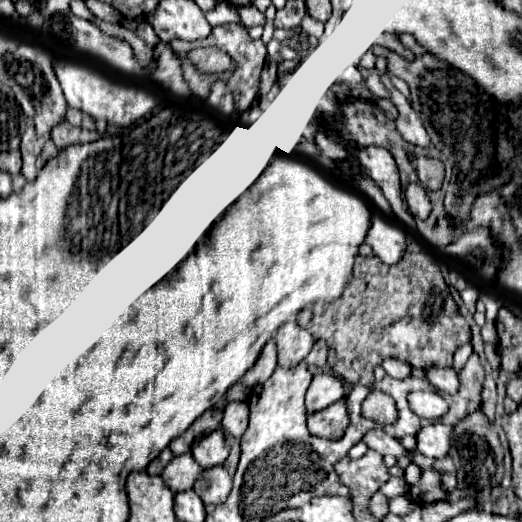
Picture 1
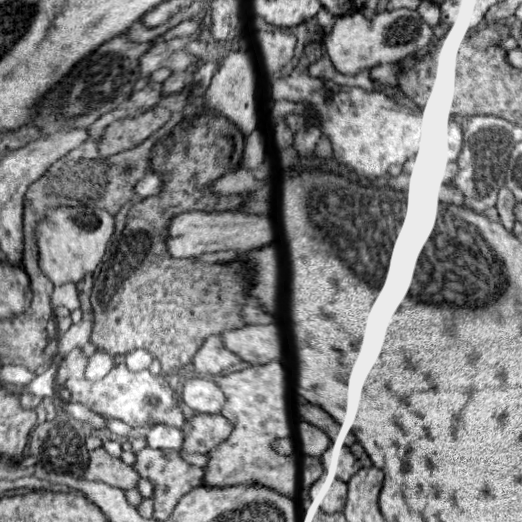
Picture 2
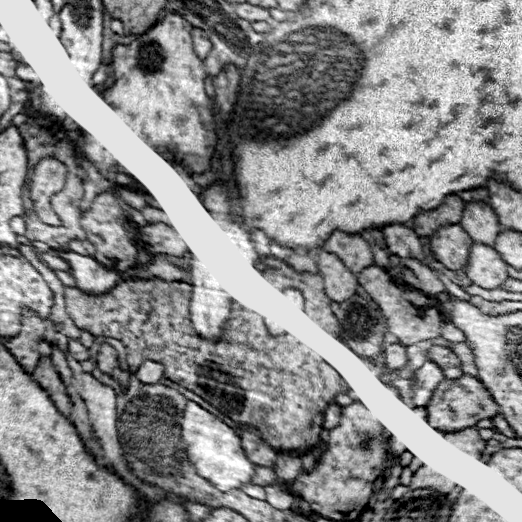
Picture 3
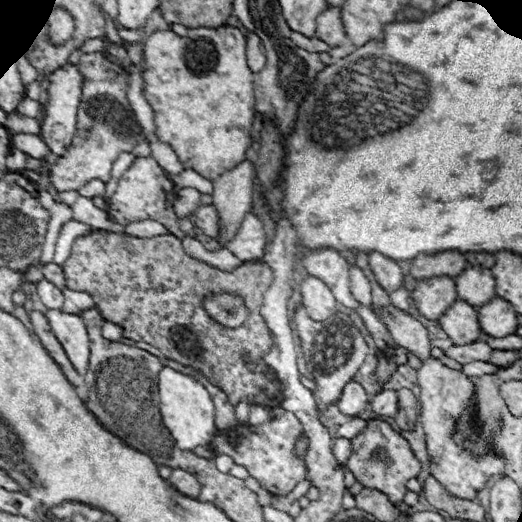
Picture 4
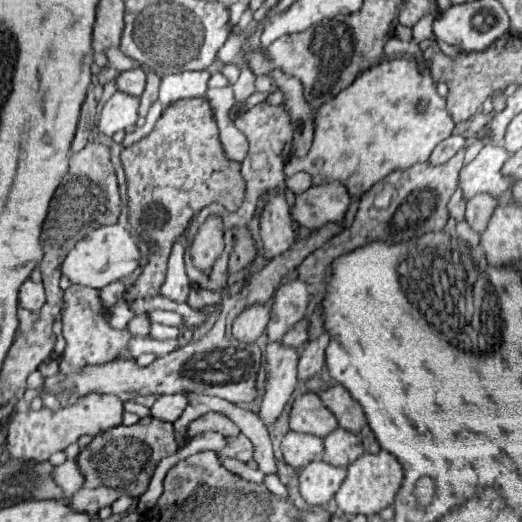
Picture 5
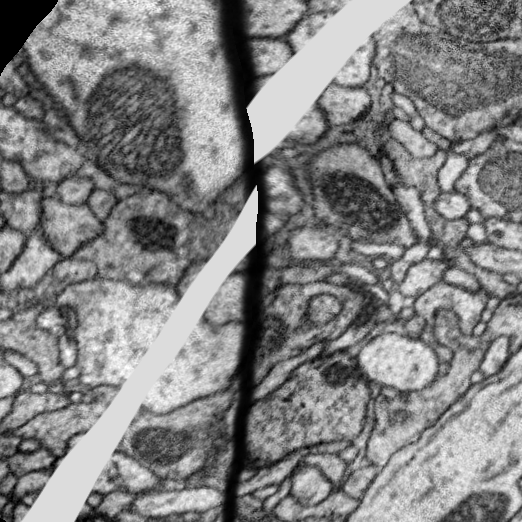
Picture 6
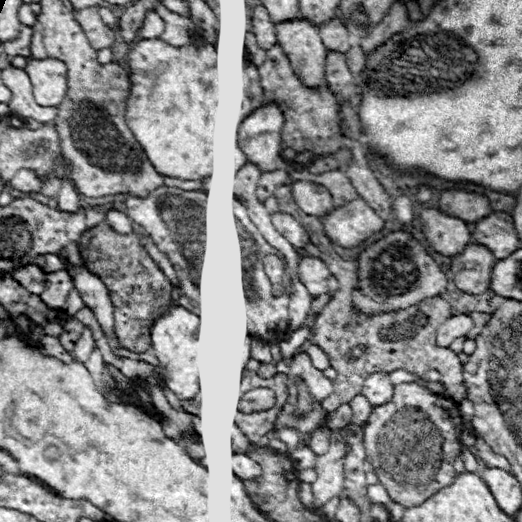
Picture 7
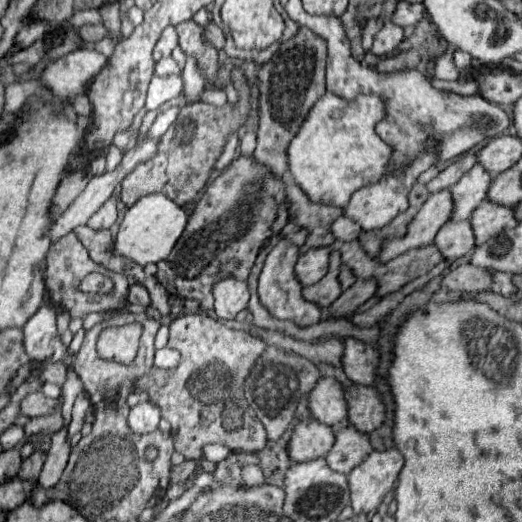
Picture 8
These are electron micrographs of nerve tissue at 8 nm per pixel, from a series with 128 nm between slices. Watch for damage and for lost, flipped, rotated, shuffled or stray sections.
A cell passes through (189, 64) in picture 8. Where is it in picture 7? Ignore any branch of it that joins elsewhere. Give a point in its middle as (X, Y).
(74, 303)

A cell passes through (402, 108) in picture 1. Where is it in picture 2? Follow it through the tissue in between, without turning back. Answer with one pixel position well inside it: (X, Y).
(147, 98)

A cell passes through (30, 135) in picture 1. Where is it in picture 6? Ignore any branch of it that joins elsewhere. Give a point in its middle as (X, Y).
(101, 200)

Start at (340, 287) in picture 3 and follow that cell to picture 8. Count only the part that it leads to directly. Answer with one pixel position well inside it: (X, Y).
(230, 297)

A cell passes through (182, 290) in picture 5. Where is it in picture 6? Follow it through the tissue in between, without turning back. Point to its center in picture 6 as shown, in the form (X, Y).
(278, 373)

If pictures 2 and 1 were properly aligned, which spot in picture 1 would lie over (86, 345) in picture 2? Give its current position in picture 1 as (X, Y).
(451, 342)

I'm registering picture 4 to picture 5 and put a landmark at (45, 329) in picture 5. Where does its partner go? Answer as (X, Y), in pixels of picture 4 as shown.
(230, 479)

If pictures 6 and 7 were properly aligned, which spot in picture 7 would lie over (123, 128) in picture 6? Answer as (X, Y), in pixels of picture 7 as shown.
(399, 58)

